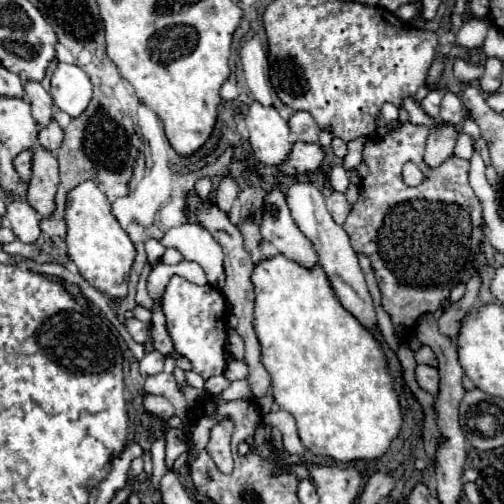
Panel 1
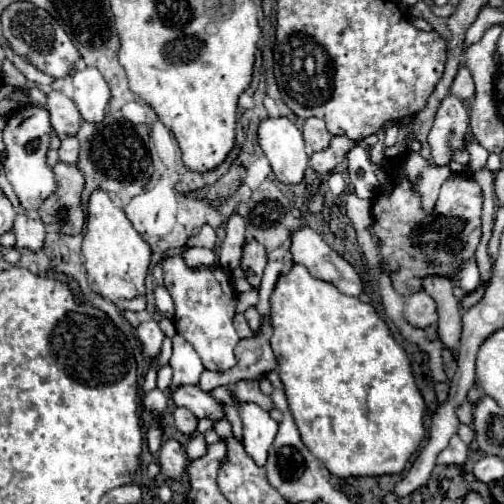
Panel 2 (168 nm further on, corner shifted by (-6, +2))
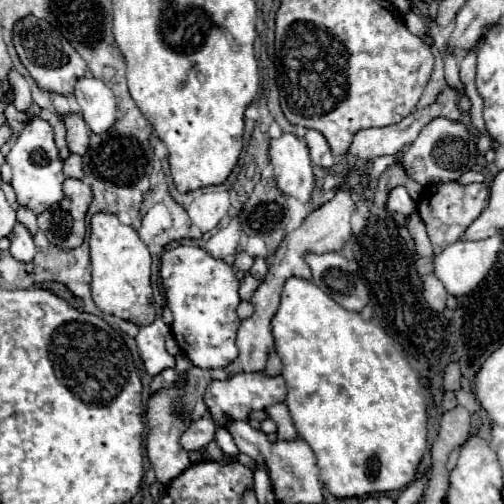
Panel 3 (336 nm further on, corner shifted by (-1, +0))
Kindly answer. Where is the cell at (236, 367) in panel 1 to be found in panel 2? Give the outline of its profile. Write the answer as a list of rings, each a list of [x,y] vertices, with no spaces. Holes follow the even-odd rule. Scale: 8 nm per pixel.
[[[240,381],[238,385],[236,385],[236,399],[240,399],[240,401],[252,401],[252,403],[256,403],[256,405],[260,405],[264,411],[270,411],[270,409],[274,409],[274,403],[264,403],[264,395],[262,395],[262,391],[258,389],[258,381]]]

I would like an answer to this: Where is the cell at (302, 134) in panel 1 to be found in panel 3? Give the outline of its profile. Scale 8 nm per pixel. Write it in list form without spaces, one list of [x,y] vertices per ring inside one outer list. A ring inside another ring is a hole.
[[[307,129],[305,141],[309,145],[309,153],[311,153],[311,159],[313,159],[315,165],[327,169],[327,167],[331,167],[335,163],[335,157],[333,157],[333,153],[329,149],[329,143],[323,137],[323,133],[319,133],[315,129]]]

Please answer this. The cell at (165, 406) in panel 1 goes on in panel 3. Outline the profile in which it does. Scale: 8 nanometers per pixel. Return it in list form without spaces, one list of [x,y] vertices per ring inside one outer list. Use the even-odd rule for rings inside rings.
[[[201,417],[189,425],[189,429],[181,435],[179,443],[185,451],[205,447],[215,435],[215,421],[211,417]]]

